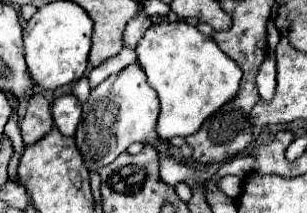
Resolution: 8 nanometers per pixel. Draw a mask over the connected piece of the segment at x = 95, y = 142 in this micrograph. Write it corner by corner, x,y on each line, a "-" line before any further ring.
138,64
126,66
122,72
106,78
102,84
98,84
88,102
84,104
82,120
76,130
76,146
82,154
82,160
86,168
90,170
90,184
92,192
100,190
100,178
96,170
100,166
110,164
118,154
122,154
132,142
152,144
158,140
156,134
156,118
160,112
158,94
148,86
146,74

